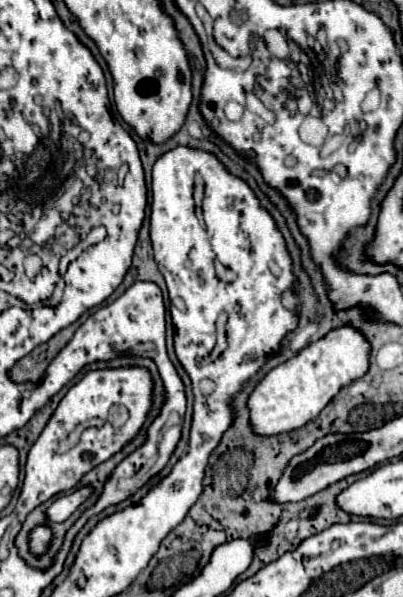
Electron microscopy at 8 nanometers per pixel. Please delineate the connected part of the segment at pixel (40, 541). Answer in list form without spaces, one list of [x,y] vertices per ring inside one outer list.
[[[40,526],[30,534],[30,548],[34,554],[42,554],[48,542],[50,542],[50,530],[46,526]]]

